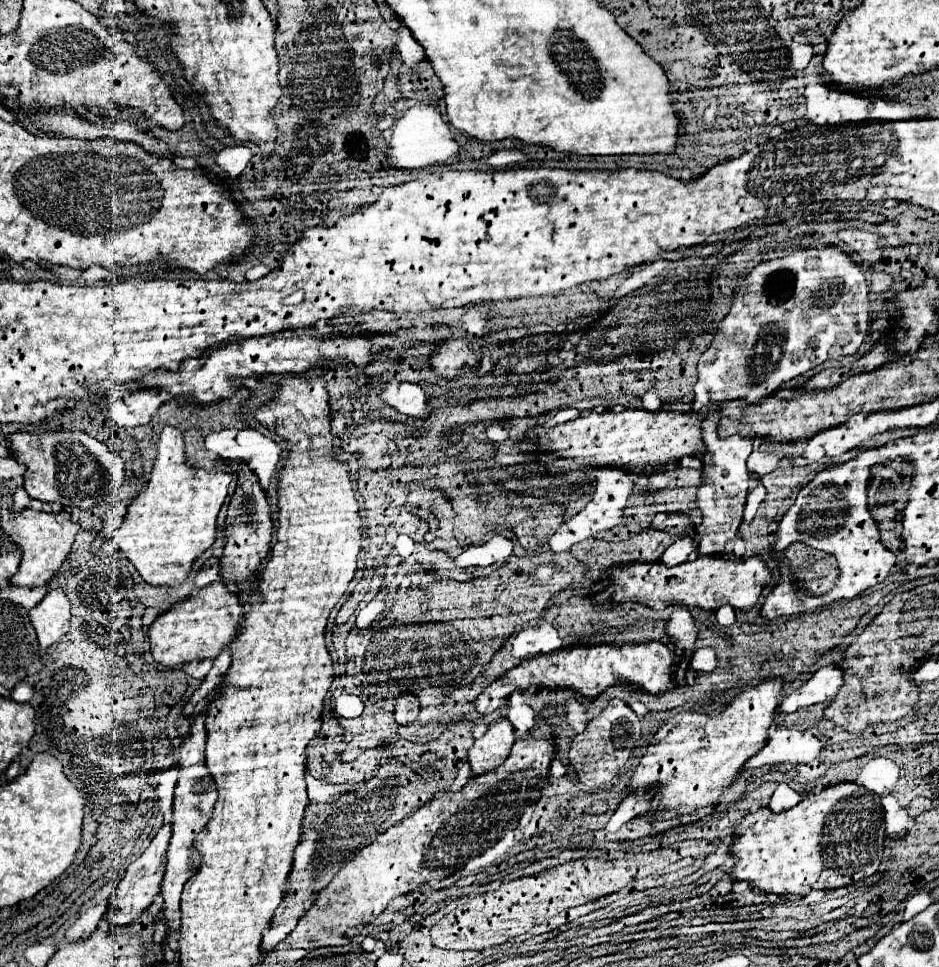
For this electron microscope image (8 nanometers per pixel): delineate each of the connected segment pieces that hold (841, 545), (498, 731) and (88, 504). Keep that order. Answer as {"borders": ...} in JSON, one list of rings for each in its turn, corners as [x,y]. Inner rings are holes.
{"borders":[[[[875,449],[863,451],[845,465],[833,465],[819,471],[815,479],[799,491],[795,503],[789,507],[779,523],[773,549],[783,551],[791,543],[805,543],[813,549],[821,549],[837,559],[841,575],[831,591],[815,597],[801,589],[801,585],[793,579],[787,561],[781,559],[781,581],[769,593],[775,595],[775,609],[797,609],[797,613],[807,613],[817,607],[825,607],[837,599],[853,599],[855,595],[865,593],[869,587],[881,583],[889,573],[895,573],[901,565],[905,565],[905,561],[901,561],[897,555],[881,545],[877,523],[867,509],[865,487],[873,465],[877,465]],[[843,483],[845,489],[841,487]]],[[[499,719],[489,725],[487,733],[475,741],[469,749],[469,765],[473,775],[483,775],[501,765],[515,743],[513,725],[507,719]]],[[[31,431],[7,437],[12,456],[27,467],[23,475],[25,491],[39,501],[61,503],[65,507],[91,509],[125,481],[125,461],[105,443],[79,431]]]]}

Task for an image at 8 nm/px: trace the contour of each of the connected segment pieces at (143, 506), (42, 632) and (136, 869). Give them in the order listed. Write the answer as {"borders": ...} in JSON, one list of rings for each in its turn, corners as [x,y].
{"borders":[[[[173,427],[163,429],[147,491],[131,501],[123,525],[113,533],[119,551],[135,565],[145,583],[177,587],[187,579],[193,563],[217,539],[217,515],[229,483],[229,473],[189,467],[185,463],[183,435]]],[[[63,589],[49,591],[45,599],[29,611],[29,619],[37,631],[39,647],[47,649],[61,641],[63,635],[69,633],[69,599],[65,597]]],[[[163,825],[159,829],[159,833],[155,835],[155,839],[151,841],[149,849],[139,857],[135,859],[127,873],[125,873],[125,879],[119,881],[117,885],[117,891],[111,899],[111,905],[109,905],[109,915],[107,915],[107,923],[113,927],[113,929],[119,929],[119,927],[127,927],[131,925],[149,905],[155,903],[159,891],[161,891],[161,881],[163,881],[163,875],[165,875],[165,851],[167,851],[167,845],[169,845],[169,839],[171,839],[171,827],[169,825]]]]}

